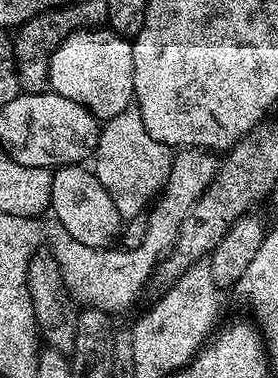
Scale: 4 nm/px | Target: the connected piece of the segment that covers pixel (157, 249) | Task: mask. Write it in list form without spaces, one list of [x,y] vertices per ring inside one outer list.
[[[180,150],[171,160],[171,172],[167,183],[146,216],[147,228],[143,231],[143,240],[128,251],[81,245],[77,237],[69,237],[67,231],[60,230],[55,244],[49,247],[49,253],[61,269],[63,284],[71,294],[72,300],[84,308],[95,307],[98,311],[108,313],[116,313],[115,311],[123,311],[126,307],[133,306],[138,301],[143,286],[152,282],[160,259],[174,245],[177,233],[181,229],[181,221],[185,221],[185,213],[189,213],[189,209],[193,209],[201,193],[205,193],[205,189],[219,172],[219,165],[220,160],[210,151]]]

